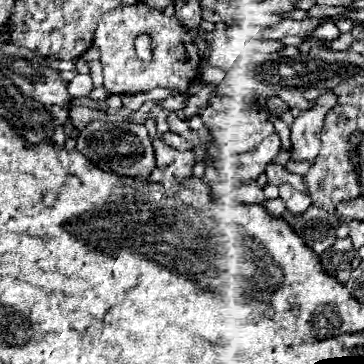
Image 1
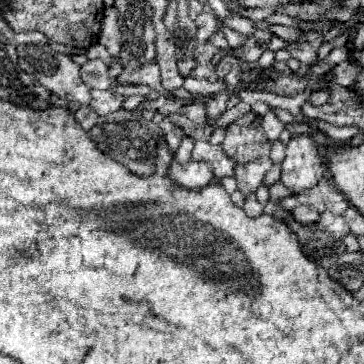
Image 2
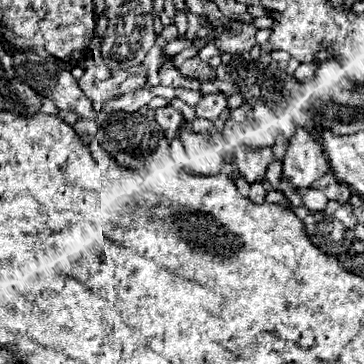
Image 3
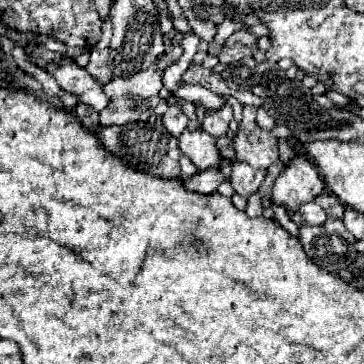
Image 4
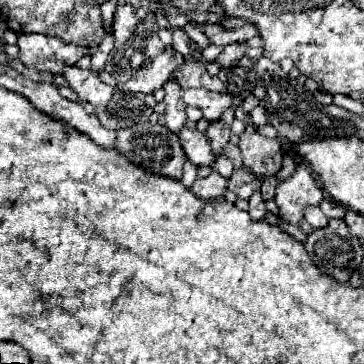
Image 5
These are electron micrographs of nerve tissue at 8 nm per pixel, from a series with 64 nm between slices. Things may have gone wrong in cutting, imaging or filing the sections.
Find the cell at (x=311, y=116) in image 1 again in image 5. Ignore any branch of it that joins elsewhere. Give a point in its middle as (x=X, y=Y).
(x=296, y=193)

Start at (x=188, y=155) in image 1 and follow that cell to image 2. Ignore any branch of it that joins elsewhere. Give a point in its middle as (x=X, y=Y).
(x=195, y=175)

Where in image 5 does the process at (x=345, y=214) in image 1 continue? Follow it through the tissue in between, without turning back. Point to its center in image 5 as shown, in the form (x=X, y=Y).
(x=363, y=227)

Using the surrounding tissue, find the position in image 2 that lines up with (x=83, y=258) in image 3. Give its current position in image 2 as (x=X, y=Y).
(x=78, y=254)

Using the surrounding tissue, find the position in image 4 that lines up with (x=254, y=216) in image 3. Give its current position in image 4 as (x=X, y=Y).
(x=250, y=229)

